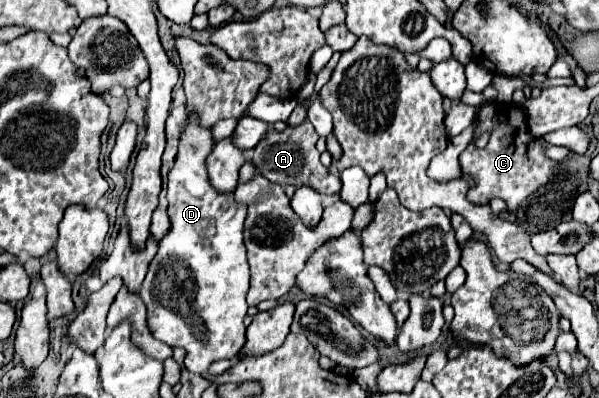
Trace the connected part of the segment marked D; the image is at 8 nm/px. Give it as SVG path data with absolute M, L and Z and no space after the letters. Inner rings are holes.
M187 114L187 124L181 132L175 166L169 172L167 214L169 214L171 228L165 234L165 238L159 242L159 250L153 262L149 264L145 282L139 290L139 296L147 306L147 324L153 336L169 346L185 348L187 350L185 368L193 374L207 372L207 368L221 358L237 358L237 354L245 344L243 320L247 314L245 294L249 290L249 264L247 264L245 244L243 244L243 222L247 210L245 204L235 202L233 192L221 194L213 190L205 166L205 160L211 154L213 146L215 140L211 136L211 128L203 128L195 114Z

